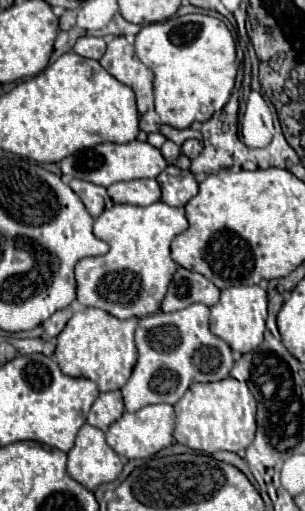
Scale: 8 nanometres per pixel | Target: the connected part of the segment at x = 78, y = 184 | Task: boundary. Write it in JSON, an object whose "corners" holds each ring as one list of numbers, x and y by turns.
{"corners":[[71,180,69,186,73,188,73,192,83,200,87,212,97,218,101,212,103,212,103,206,105,206,105,194,107,190,103,186,97,186,93,182,87,182,87,180]]}

